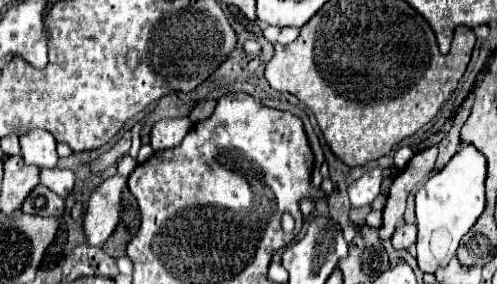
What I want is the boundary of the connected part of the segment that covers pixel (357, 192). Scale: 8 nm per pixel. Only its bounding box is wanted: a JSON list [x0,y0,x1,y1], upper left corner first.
[348,167,382,207]

